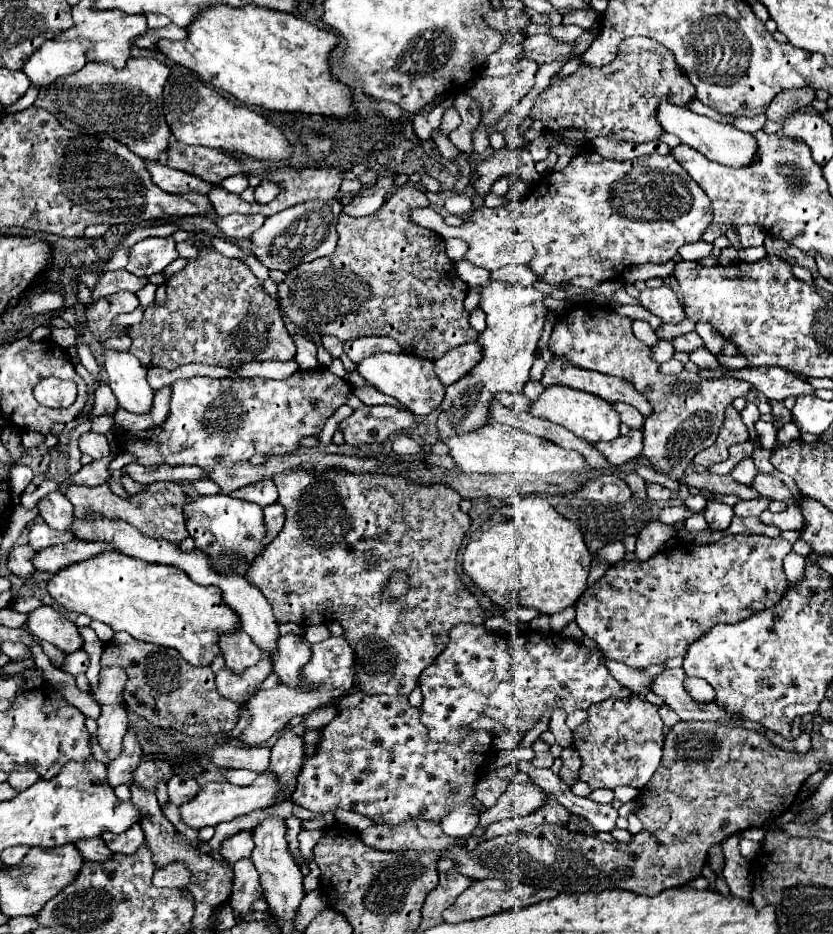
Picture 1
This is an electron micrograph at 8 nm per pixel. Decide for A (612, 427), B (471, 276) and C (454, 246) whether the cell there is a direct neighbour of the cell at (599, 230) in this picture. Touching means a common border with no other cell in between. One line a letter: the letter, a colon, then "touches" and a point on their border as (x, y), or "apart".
A: apart
B: touches (476, 265)
C: touches (463, 240)

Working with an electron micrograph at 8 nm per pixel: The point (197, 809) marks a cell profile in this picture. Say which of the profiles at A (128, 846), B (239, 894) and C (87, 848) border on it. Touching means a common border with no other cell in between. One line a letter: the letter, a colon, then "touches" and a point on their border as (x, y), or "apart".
A: apart
B: apart
C: apart

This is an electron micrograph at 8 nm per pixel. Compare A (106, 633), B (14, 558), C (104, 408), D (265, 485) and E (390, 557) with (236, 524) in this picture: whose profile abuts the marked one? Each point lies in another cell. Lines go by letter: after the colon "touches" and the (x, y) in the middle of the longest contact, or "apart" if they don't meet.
A: apart
B: apart
C: apart
D: touches (246, 500)
E: touches (254, 560)

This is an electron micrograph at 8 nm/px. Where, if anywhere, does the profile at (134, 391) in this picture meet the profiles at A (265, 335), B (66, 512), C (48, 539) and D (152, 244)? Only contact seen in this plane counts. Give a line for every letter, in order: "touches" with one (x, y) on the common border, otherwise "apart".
A: touches (137, 359)
B: apart
C: apart
D: apart

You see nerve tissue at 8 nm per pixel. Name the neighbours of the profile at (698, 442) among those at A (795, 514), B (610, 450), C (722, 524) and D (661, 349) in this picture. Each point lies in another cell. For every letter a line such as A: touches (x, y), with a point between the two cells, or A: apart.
A: apart
B: touches (642, 442)
C: apart
D: touches (653, 357)

